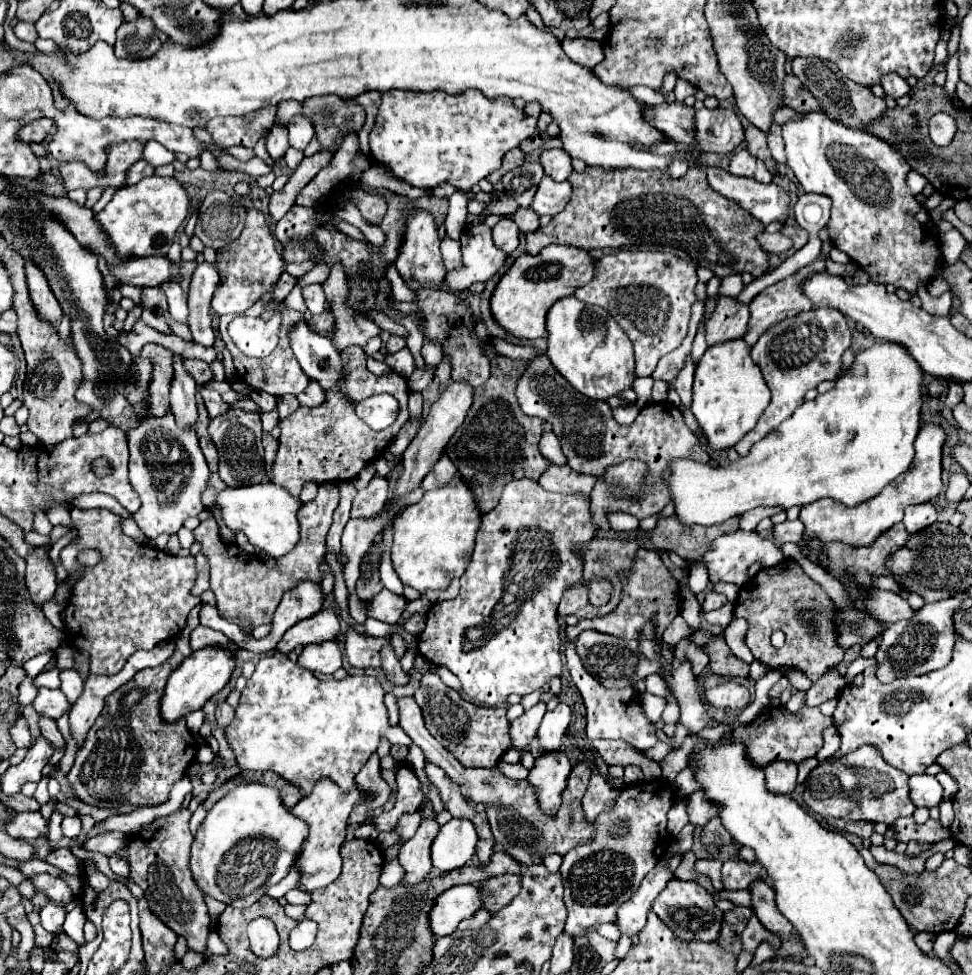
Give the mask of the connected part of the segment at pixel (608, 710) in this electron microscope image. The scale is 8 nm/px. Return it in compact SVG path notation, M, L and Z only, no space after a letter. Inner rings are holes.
M567 640L567 668L571 674L573 684L579 688L583 702L586 708L586 736L589 740L597 740L597 738L607 738L607 740L625 740L629 744L633 744L639 750L647 750L651 746L657 744L657 736L655 736L655 726L643 716L641 706L639 706L639 696L633 688L621 688L621 690L609 690L605 686L601 686L593 676L587 674L587 670L581 666L581 660L577 658L575 646L571 640Z

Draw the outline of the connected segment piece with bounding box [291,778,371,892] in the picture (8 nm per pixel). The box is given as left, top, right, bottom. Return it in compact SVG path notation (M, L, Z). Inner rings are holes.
M319 778L317 784L313 786L311 794L301 798L297 802L297 806L291 808L293 814L297 814L305 822L309 822L309 838L305 840L301 856L295 862L295 866L301 870L301 890L309 892L309 890L325 888L327 884L331 884L341 874L339 848L345 842L345 834L347 834L347 826L349 826L349 814L355 806L367 804L367 802L371 802L371 794L363 792L357 784L353 790L343 792L331 778Z

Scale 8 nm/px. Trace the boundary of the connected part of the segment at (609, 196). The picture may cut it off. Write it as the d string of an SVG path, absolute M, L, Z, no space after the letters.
M745 142L729 154L701 154L699 162L677 180L665 178L665 174L641 174L639 170L617 170L617 174L609 174L591 166L583 174L573 172L567 178L573 186L569 204L547 226L525 234L527 254L539 254L549 244L571 244L587 250L655 244L679 248L719 278L741 272L751 272L757 278L767 270L767 254L755 240L763 224L735 200L721 196L707 184L707 170L729 170L731 156L741 148L745 148Z

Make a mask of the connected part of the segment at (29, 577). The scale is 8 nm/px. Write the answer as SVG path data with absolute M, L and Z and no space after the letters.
M37 548L29 558L27 558L27 574L25 574L25 584L31 594L31 602L41 610L43 604L47 604L53 594L55 594L55 570L47 560L47 554L41 548Z

